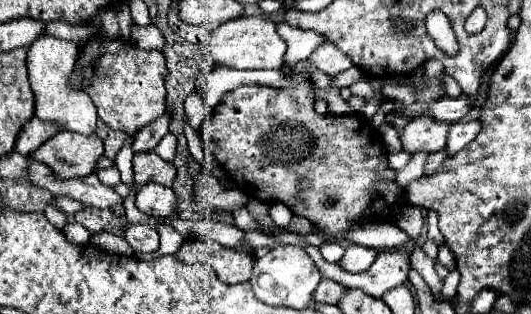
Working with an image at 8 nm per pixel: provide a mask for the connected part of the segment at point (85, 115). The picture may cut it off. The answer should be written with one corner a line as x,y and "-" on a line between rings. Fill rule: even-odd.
41,35
27,51
27,69
29,69
29,83
31,83
31,89
35,93
35,115
39,119
45,119
45,121
59,121
63,125
63,129
69,129
69,131
77,131
77,133
83,133
83,135
91,135
95,133
95,123
97,123
97,107
93,105
91,99
77,99
77,93
75,93
75,99
69,99
71,97
71,91
69,91
69,85
67,85
67,79
71,75
71,69
77,61
77,45
71,43
71,41
63,41
63,39
57,39
57,37
51,37
51,35

